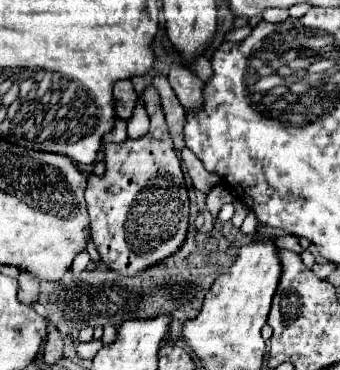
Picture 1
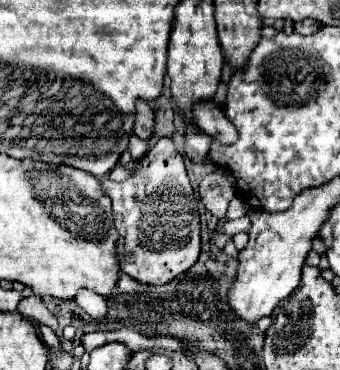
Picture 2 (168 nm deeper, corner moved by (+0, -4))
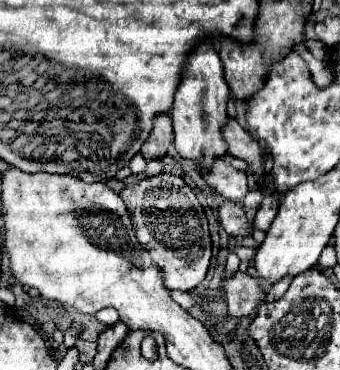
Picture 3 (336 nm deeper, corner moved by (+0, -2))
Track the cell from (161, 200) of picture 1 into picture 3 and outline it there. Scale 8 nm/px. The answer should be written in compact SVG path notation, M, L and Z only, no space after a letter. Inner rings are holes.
M158 174L144 178L122 190L122 200L128 204L130 218L136 226L138 242L152 254L152 260L162 268L168 290L192 290L208 272L212 258L212 240L204 208L192 188L180 176Z

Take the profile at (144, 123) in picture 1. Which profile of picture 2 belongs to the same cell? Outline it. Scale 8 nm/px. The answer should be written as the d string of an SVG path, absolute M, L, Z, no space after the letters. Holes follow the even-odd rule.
M132 134L132 136L130 136L130 146L128 146L128 152L132 154L132 158L144 156L146 150L148 150L148 144L146 144L142 138L136 138L136 136Z

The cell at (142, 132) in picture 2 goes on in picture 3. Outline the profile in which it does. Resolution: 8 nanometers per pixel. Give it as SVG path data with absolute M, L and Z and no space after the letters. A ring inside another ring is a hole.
M168 114L156 116L152 136L142 146L142 156L146 158L146 162L162 160L166 156L172 140L174 140L174 136L172 136L172 120L170 120L170 116Z

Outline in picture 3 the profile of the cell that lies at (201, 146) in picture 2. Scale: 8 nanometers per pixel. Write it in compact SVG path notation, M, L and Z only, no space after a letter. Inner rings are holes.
M220 160L214 164L214 168L210 168L210 172L202 170L200 174L218 194L222 194L228 200L242 200L250 190L246 172Z

